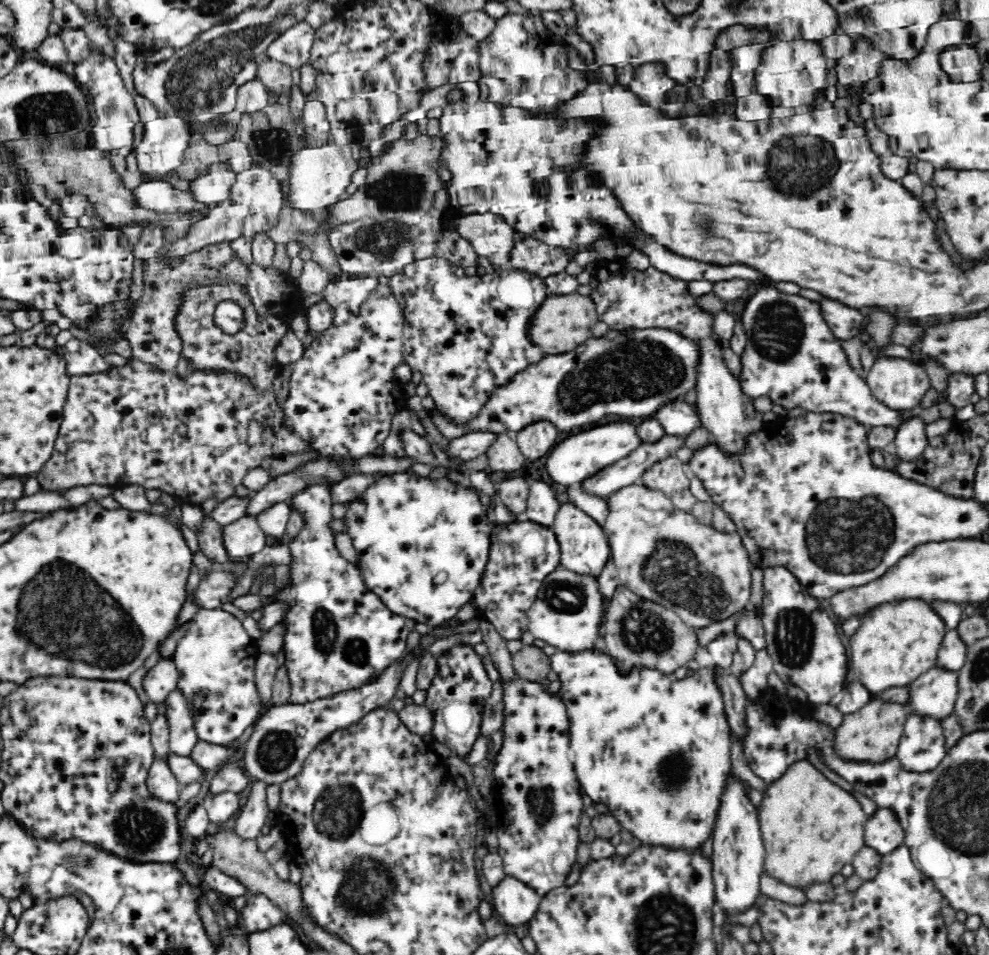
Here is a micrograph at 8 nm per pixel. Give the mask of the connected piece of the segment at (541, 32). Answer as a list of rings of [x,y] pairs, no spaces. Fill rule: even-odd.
[[[540,12],[504,14],[495,20],[494,30],[479,44],[479,100],[514,106],[540,118],[556,117],[564,102],[582,94],[589,85],[586,71],[570,68],[568,50],[570,44],[544,25]]]

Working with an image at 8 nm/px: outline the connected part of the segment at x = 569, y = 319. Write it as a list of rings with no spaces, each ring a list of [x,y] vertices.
[[[576,292],[564,296],[548,296],[540,310],[534,314],[534,320],[530,322],[530,340],[541,346],[544,354],[557,355],[570,352],[572,348],[593,338],[592,328],[596,326],[598,320],[600,317],[594,299],[590,295]]]

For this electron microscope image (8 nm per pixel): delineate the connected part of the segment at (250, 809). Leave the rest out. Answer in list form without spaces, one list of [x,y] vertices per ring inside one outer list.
[[[253,780],[250,786],[250,792],[248,792],[248,800],[243,804],[242,810],[240,810],[240,816],[236,818],[236,826],[234,831],[244,839],[255,839],[261,834],[260,829],[264,826],[266,818],[270,810],[268,809],[268,802],[266,801],[266,788],[268,783],[263,780]]]

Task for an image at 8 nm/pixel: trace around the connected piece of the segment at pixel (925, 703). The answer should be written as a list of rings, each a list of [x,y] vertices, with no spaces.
[[[932,668],[910,686],[910,691],[911,698],[905,704],[909,714],[926,714],[944,720],[953,715],[957,708],[961,692],[959,671]]]

